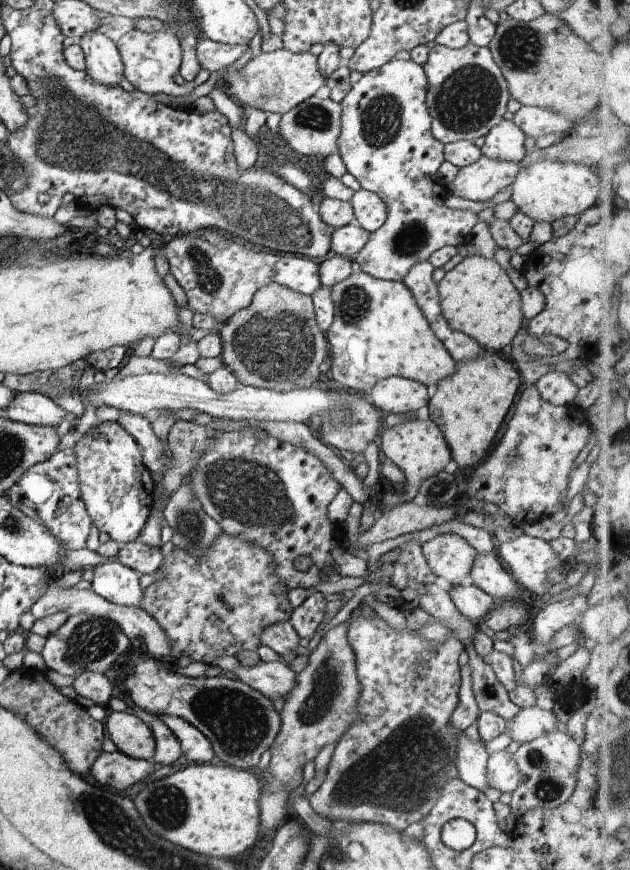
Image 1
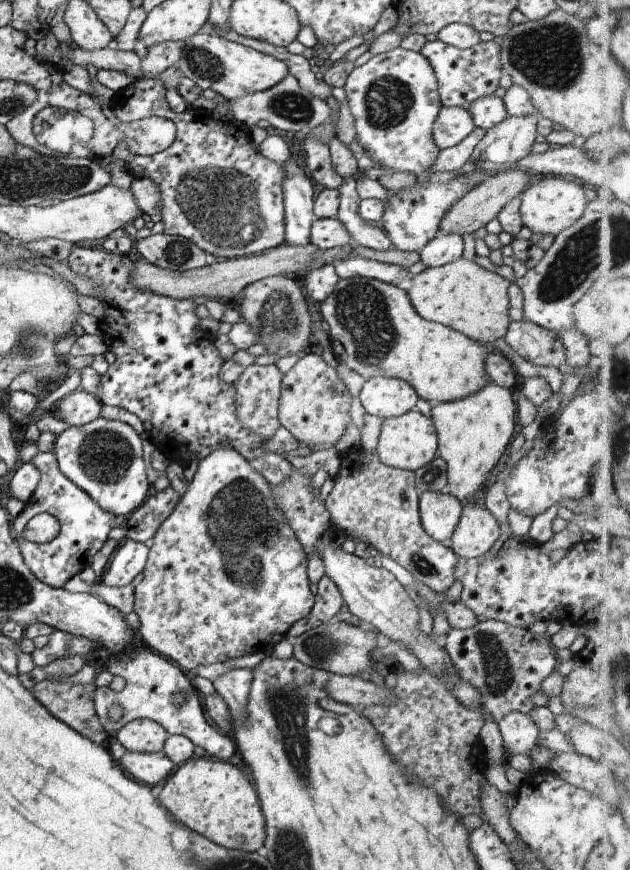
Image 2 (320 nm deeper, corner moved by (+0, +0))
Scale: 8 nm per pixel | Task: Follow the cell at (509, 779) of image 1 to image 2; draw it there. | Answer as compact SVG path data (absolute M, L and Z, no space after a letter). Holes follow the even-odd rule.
M509 712L497 724L506 750L506 760L518 753L528 755L529 750L538 742L539 729L529 714Z

